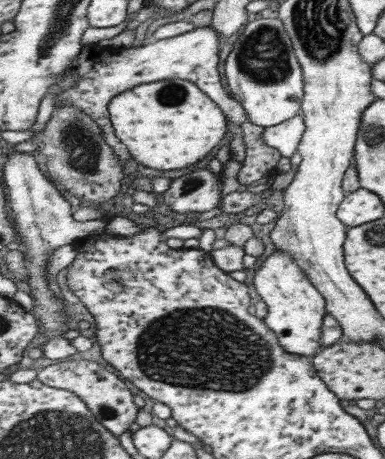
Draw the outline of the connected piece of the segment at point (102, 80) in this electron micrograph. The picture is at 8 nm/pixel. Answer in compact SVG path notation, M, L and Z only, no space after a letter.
M214 26L197 27L193 31L159 39L147 46L136 46L133 48L122 48L111 52L106 61L97 58L97 55L87 55L84 58L84 51L80 53L67 71L63 75L76 74L78 82L69 90L62 90L56 98L55 106L78 106L86 113L89 113L102 127L104 137L115 149L115 154L120 161L126 165L130 161L131 153L126 144L115 134L115 127L111 120L111 101L126 90L135 88L145 83L154 83L163 79L180 78L181 80L192 81L200 86L222 109L227 116L227 120L234 125L242 125L251 121L247 109L243 103L232 95L228 95L227 87L220 81L220 71L218 71L218 61L220 61L220 49L222 37Z

